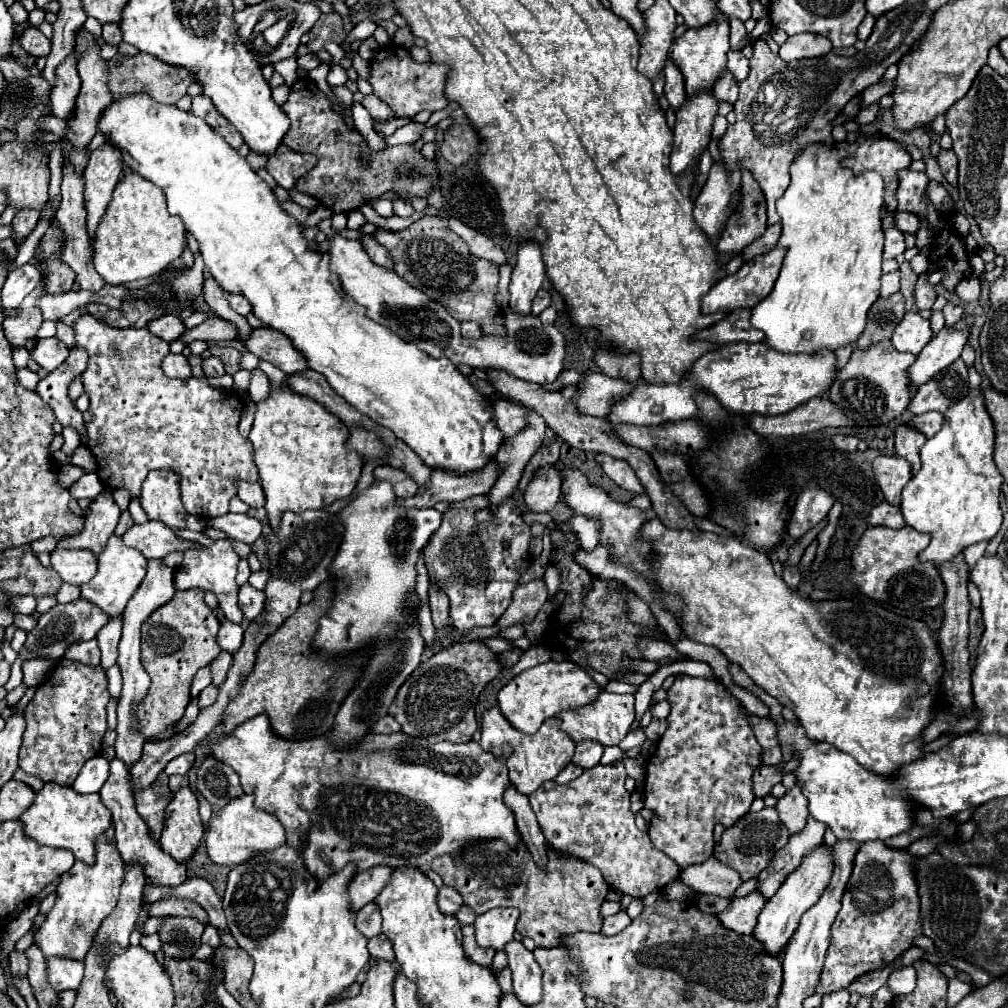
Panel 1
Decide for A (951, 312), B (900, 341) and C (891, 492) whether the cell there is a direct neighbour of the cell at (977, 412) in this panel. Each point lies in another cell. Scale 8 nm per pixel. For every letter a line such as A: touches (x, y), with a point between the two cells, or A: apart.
A: apart
B: apart
C: touches (903, 489)

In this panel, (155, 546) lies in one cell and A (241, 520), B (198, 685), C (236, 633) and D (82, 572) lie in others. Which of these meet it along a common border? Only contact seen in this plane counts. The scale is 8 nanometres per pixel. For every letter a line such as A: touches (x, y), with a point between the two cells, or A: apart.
A: apart
B: apart
C: apart
D: apart

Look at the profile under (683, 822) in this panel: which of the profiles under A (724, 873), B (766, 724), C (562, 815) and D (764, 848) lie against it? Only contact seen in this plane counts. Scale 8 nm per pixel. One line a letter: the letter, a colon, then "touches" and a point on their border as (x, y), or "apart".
A: touches (695, 863)
B: touches (752, 730)
C: touches (662, 851)
D: touches (737, 819)

